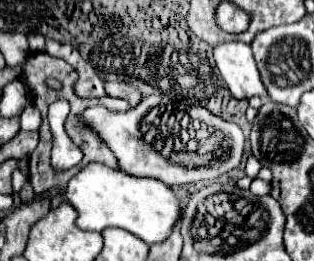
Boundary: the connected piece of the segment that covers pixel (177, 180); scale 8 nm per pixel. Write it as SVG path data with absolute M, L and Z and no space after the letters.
M147 96L143 98L137 106L133 106L131 110L127 112L113 112L113 110L107 110L105 106L91 106L87 108L85 112L79 114L79 120L81 124L85 124L87 128L95 130L95 134L99 136L99 140L103 140L111 152L115 154L115 158L119 160L119 168L131 176L149 176L149 178L155 178L155 180L161 180L165 184L197 184L197 182L209 182L225 172L229 172L231 168L235 168L239 164L239 158L241 158L241 152L243 152L243 132L237 124L233 122L225 122L213 114L209 114L209 110L201 108L201 122L205 122L207 126L211 126L213 130L221 130L223 134L229 136L229 150L227 150L227 156L225 160L213 160L213 166L201 166L201 168L187 168L187 166L181 166L181 164L173 164L169 162L167 158L163 158L151 142L145 140L145 134L141 132L141 120L153 110L159 106L159 100L161 96Z

